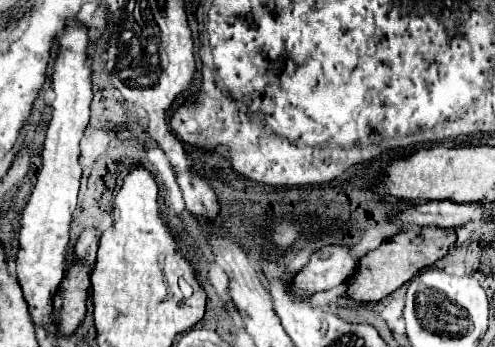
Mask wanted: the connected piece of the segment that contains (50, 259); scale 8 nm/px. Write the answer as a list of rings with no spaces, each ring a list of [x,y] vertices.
[[[69,23],[59,37],[59,51],[53,71],[55,101],[51,105],[53,115],[47,129],[45,147],[41,153],[43,167],[37,177],[37,185],[31,199],[23,211],[21,233],[19,233],[19,253],[17,253],[17,279],[23,289],[25,301],[29,303],[33,321],[41,323],[45,315],[53,311],[53,297],[65,273],[65,249],[69,241],[69,223],[77,207],[79,191],[79,141],[89,123],[89,105],[93,101],[91,91],[91,69],[89,69],[89,31],[83,23]]]

